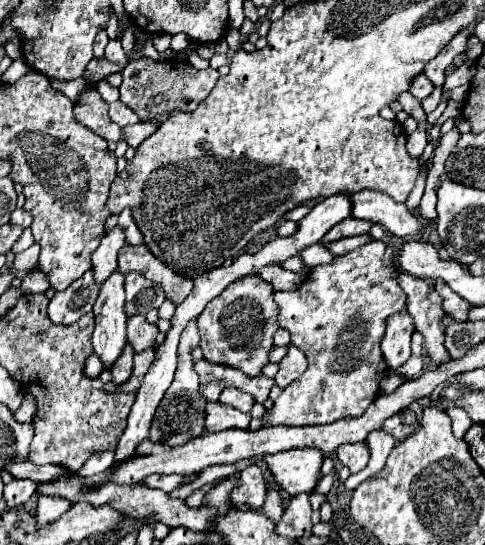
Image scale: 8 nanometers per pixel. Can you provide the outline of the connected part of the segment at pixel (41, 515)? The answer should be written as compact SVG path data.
M48 496L48 498L38 498L36 506L36 526L46 526L58 520L66 510L70 508L70 502L62 502L62 498Z

